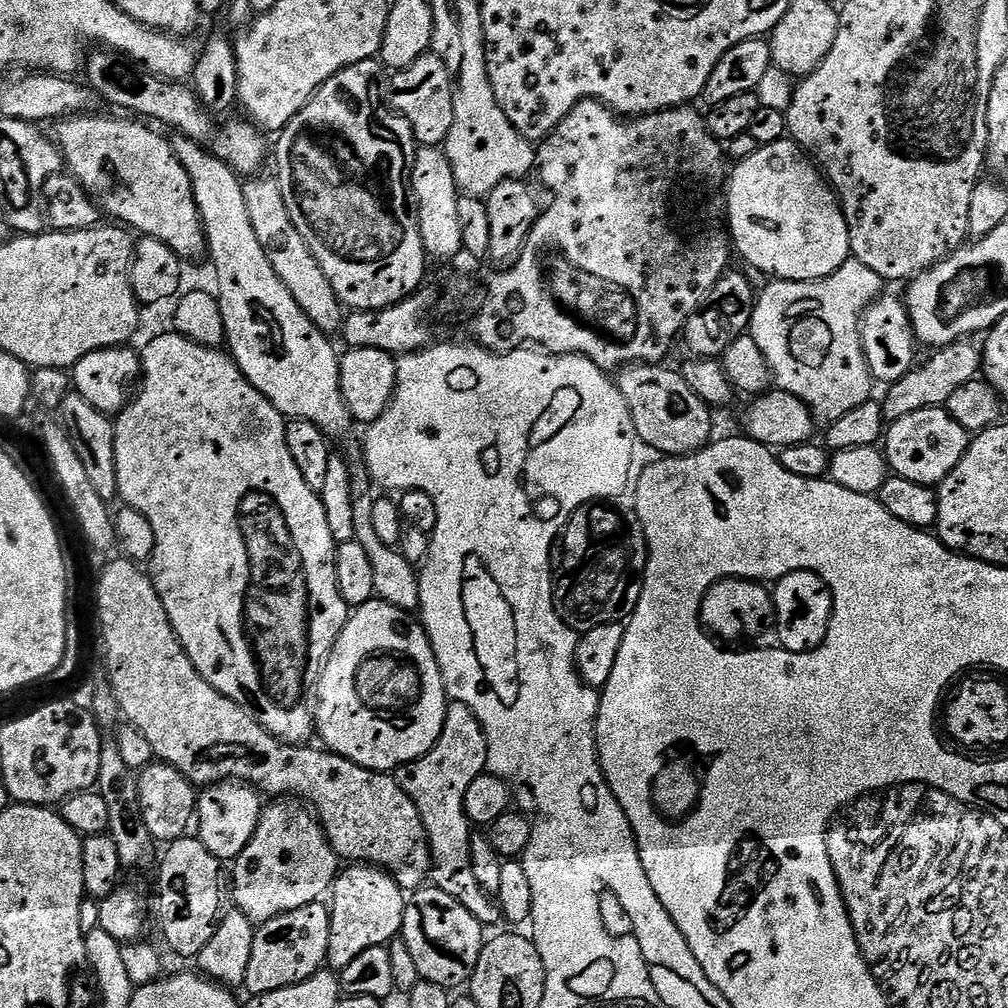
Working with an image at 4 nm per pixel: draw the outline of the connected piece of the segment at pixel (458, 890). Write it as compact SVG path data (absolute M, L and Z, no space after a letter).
M454 700L449 703L438 742L434 742L432 749L422 758L396 769L394 775L398 786L402 786L414 806L418 806L432 855L431 883L450 894L450 898L462 902L462 906L466 906L480 924L491 926L501 923L500 906L490 893L478 886L478 878L474 878L474 870L470 866L473 833L468 832L470 821L464 809L466 789L474 778L485 775L487 766L488 743L482 726L470 706Z

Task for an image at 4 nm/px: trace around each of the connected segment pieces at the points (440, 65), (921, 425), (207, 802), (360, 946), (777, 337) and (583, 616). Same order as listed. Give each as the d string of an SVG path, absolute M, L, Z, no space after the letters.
M425 54L422 58L418 58L418 62L414 62L410 66L399 69L395 73L396 76L392 80L392 100L390 96L390 104L395 111L406 118L406 122L410 122L412 133L416 136L416 143L420 146L440 146L443 145L444 139L450 134L450 126L454 126L454 94L452 93L452 75L446 66L446 62L442 62L442 58L438 58L434 54Z
M943 407L914 410L906 418L898 418L887 425L882 440L882 451L893 473L910 482L939 486L940 483L962 462L968 450L970 434Z
M221 782L207 785L199 793L196 801L194 828L197 828L198 839L214 858L222 862L234 862L246 850L250 838L260 821L262 796L255 788L243 782Z
M353 863L339 873L330 889L330 946L327 967L339 974L358 954L387 946L401 935L404 927L406 892L383 868Z
M849 258L833 276L821 280L773 279L757 295L750 334L758 342L758 350L766 354L766 362L772 371L775 387L794 394L807 404L817 421L833 422L841 419L856 407L866 403L873 395L874 381L866 362L864 343L860 337L860 325L865 310L882 295L882 281L870 266L862 266L855 258Z
M604 502L584 504L568 521L568 527L562 533L564 557L561 560L559 557L558 560L558 571L552 585L552 601L562 622L566 622L566 626L570 626L577 634L594 630L594 626L617 623L625 615L626 605L629 609L638 606L638 598L642 594L642 582L648 561L648 543L644 531L635 515L628 513L627 516L612 507L616 506L609 506Z

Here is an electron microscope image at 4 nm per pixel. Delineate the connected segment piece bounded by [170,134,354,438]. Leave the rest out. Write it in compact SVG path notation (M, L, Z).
M173 135L170 143L192 183L194 202L198 206L208 243L207 255L218 274L219 293L216 299L222 306L222 322L226 326L224 338L233 362L240 367L250 386L261 392L288 420L306 418L306 422L314 422L314 426L318 426L329 438L346 435L354 428L354 421L342 398L338 351L328 341L331 339L326 333L318 330L318 326L306 318L298 302L294 302L294 294L286 290L282 278L274 274L274 266L270 266L270 258L266 258L266 250L262 250L258 234L250 222L241 177L226 162L213 156L207 147L189 136Z

